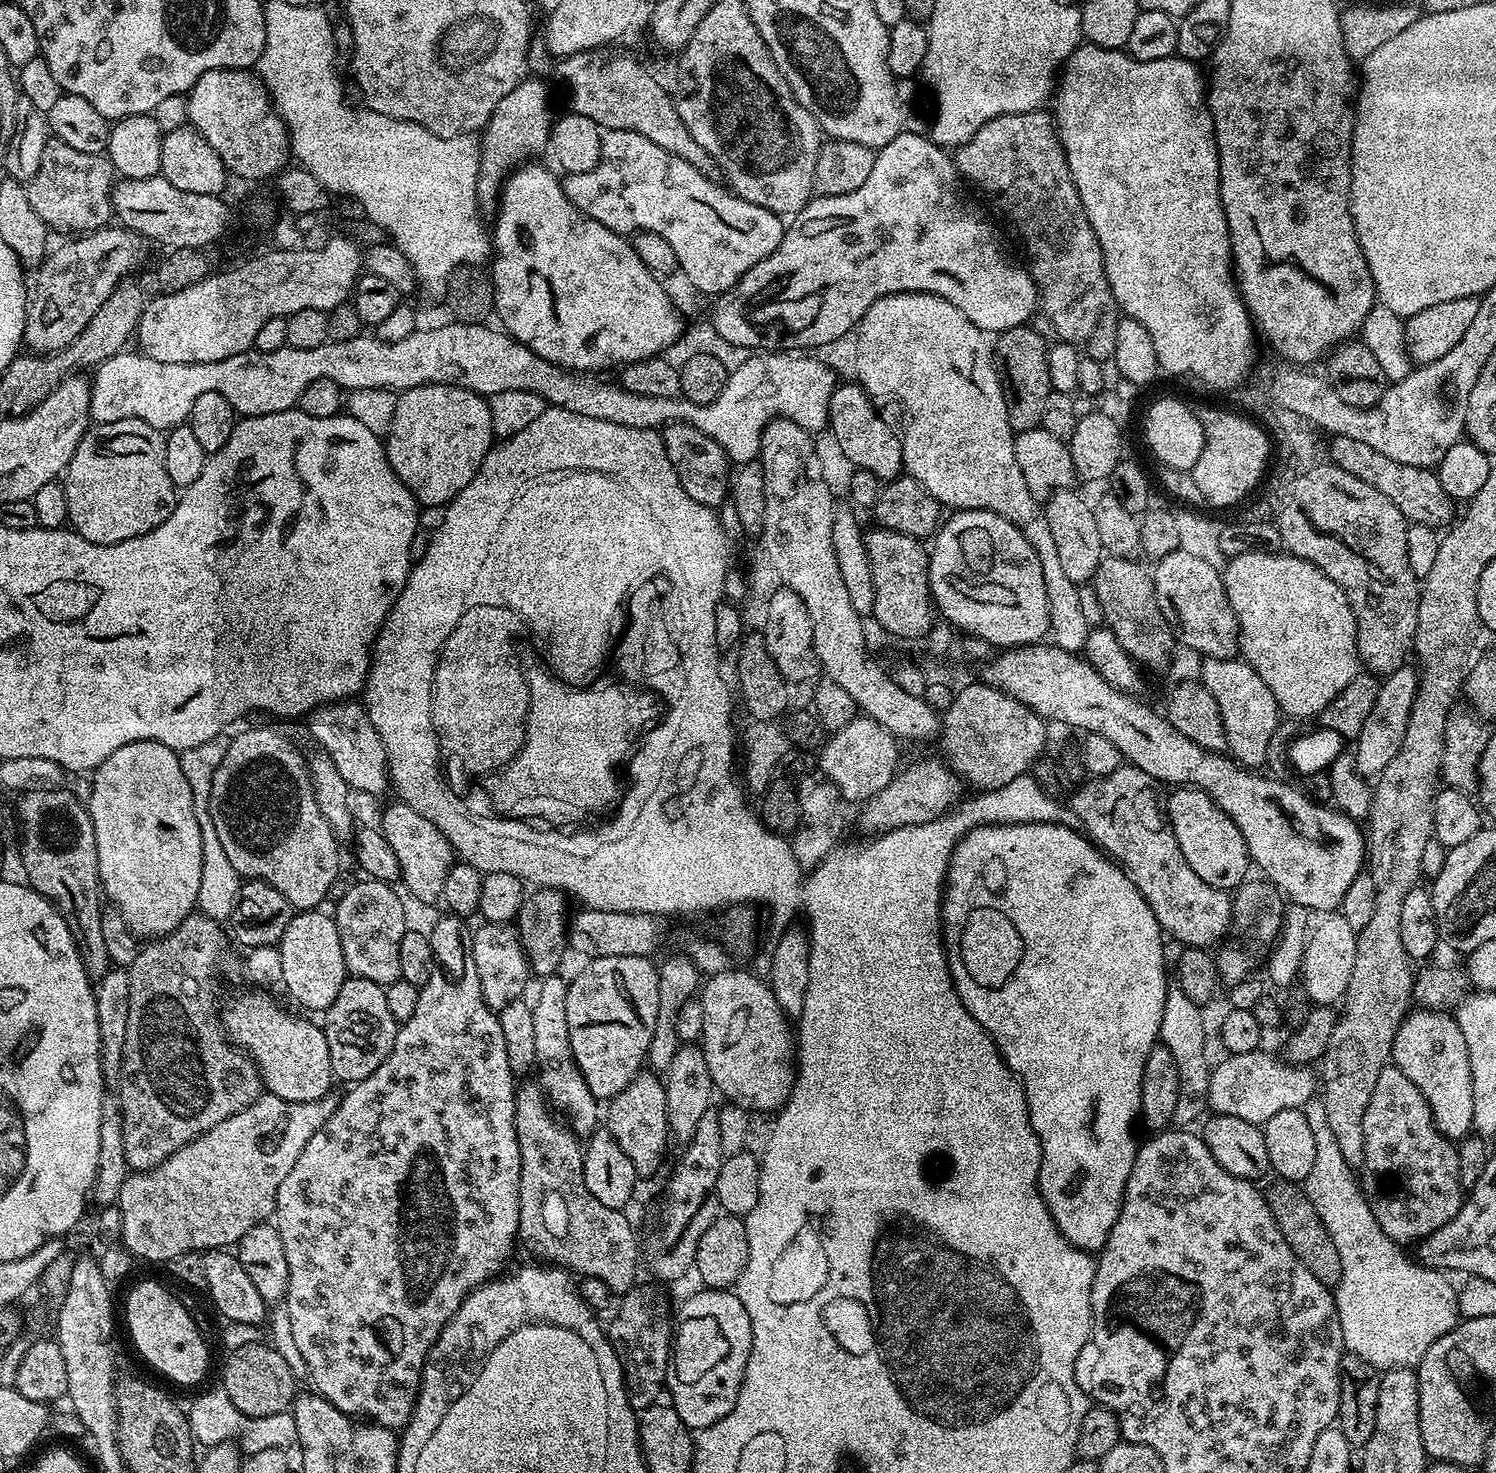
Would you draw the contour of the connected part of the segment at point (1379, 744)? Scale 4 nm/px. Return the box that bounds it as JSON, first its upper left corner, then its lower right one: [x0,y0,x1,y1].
[1354,666,1419,778]

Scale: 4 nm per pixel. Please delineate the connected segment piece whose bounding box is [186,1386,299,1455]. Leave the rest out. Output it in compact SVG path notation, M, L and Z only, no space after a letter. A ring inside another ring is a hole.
M216 1386L202 1393L191 1406L188 1406L186 1415L192 1428L193 1439L199 1443L204 1442L206 1446L237 1439L240 1450L247 1455L252 1455L260 1450L272 1448L288 1450L291 1449L292 1444L294 1446L299 1441L297 1422L291 1411L246 1417L231 1401L223 1386Z

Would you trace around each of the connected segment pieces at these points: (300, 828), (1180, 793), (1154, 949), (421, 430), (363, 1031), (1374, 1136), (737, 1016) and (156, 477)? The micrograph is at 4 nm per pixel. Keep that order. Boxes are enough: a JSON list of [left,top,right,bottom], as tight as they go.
[[208,728,341,910],[1166,786,1250,890],[940,822,1170,1254],[386,384,493,509],[322,976,398,1081],[1362,1066,1462,1246],[698,970,798,1114],[62,418,178,544]]

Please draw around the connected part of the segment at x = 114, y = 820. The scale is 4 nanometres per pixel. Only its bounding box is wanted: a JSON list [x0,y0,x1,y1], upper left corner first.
[86,740,202,938]

